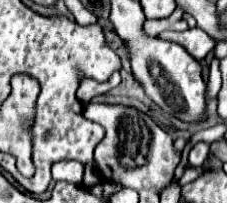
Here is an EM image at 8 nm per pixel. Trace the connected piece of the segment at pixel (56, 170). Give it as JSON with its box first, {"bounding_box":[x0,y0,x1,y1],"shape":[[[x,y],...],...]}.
{"bounding_box":[53,160,83,184],"shape":[[[65,160],[65,162],[55,162],[53,164],[53,180],[65,180],[71,184],[79,184],[83,182],[83,164],[75,162],[75,160]]]}

